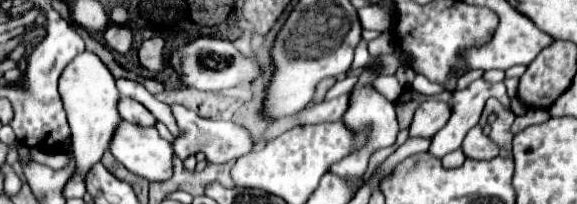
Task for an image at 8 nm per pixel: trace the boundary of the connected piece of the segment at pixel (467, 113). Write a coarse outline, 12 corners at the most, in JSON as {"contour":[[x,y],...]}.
{"contour":[[480,78],[454,92],[452,116],[432,138],[428,154],[460,148],[478,124],[484,102],[510,108],[504,82]]}

